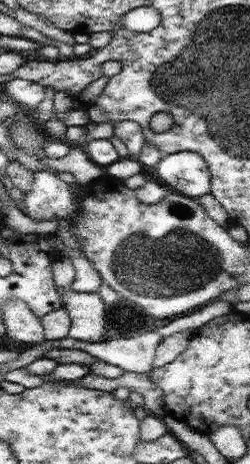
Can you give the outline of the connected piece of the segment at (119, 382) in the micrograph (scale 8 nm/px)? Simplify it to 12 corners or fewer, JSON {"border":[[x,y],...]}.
{"border":[[88,373],[76,385],[116,391],[126,387],[140,393],[144,409],[154,417],[168,417],[162,391],[150,373],[128,373],[104,379]]}

